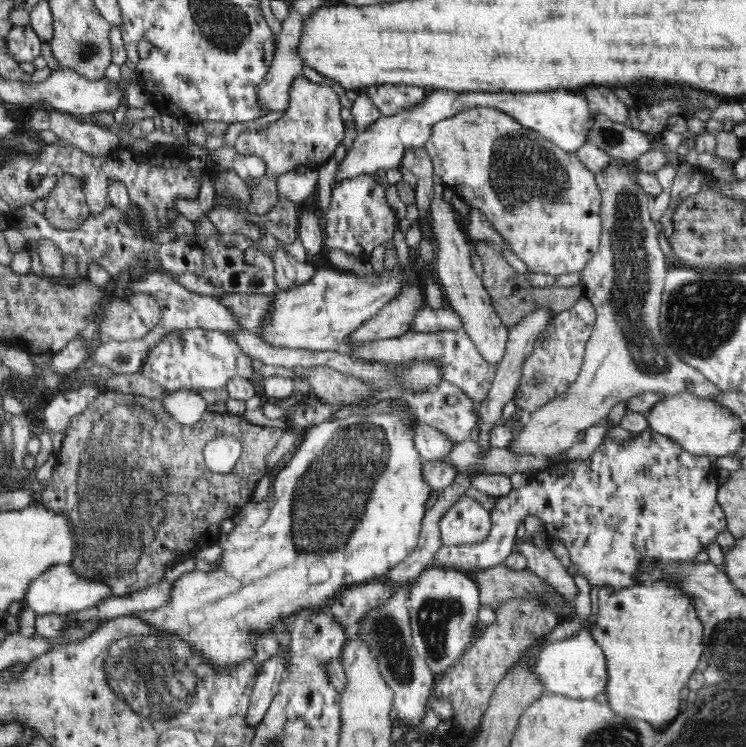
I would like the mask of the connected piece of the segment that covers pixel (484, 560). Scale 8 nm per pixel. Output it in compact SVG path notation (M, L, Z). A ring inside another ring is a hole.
M646 429L642 432L635 433L633 437L626 439L624 442L616 443L610 438L605 438L603 443L598 446L598 450L594 454L590 454L590 458L576 459L569 461L568 464L558 464L552 470L543 470L530 476L528 482L524 486L512 489L508 496L497 498L496 507L491 511L492 530L484 542L464 544L464 545L442 545L440 550L435 554L434 568L444 568L445 570L460 571L461 573L472 574L478 570L486 570L486 568L494 568L498 564L505 563L505 559L510 556L512 546L515 544L515 534L518 525L525 523L526 517L538 517L545 527L545 533L548 539L558 539L565 544L571 557L571 570L587 578L592 590L598 591L600 587L608 590L618 590L626 587L633 587L638 584L635 579L638 574L638 568L644 560L650 560L653 564L670 564L670 562L692 562L696 560L698 552L704 551L708 543L717 543L717 538L723 532L727 531L727 521L718 503L718 482L717 467L713 463L713 459L707 456L696 456L686 452L679 444L670 440L663 434L658 434L652 429Z

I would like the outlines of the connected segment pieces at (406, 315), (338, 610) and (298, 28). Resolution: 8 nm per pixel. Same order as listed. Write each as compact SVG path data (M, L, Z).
M396 216L396 224L394 227L394 236L392 236L393 244L396 248L397 264L399 267L398 279L400 279L400 294L390 302L384 305L378 314L375 314L370 320L362 323L360 328L356 328L350 336L345 339L345 345L352 345L357 347L361 342L370 342L375 340L382 340L387 338L401 337L410 331L410 326L414 322L414 316L418 310L425 308L425 296L423 295L422 286L420 286L419 278L417 276L409 275L407 272L410 263L410 251L407 246L405 235L400 231L398 222L400 219Z
M377 580L340 591L327 604L325 610L333 614L337 624L346 632L346 640L357 634L358 621L374 607L393 595L393 584L389 580Z
M292 11L281 25L272 66L258 88L259 104L269 112L286 110L290 103L290 88L294 80L301 76L304 63L298 57L298 42L304 32L306 19L308 16Z

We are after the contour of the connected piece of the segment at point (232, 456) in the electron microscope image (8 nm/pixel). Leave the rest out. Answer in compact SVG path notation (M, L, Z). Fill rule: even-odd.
M219 435L203 447L203 458L213 473L228 473L240 458L242 445L230 435Z

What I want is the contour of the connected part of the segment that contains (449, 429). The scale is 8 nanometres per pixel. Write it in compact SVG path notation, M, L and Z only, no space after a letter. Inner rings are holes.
M444 380L434 388L430 388L430 390L422 393L399 389L378 391L376 392L376 400L380 399L405 400L420 421L444 432L448 440L451 440L454 445L466 441L470 437L472 428L478 422L478 416L475 415L475 408L479 406L479 403L468 398L457 386Z

